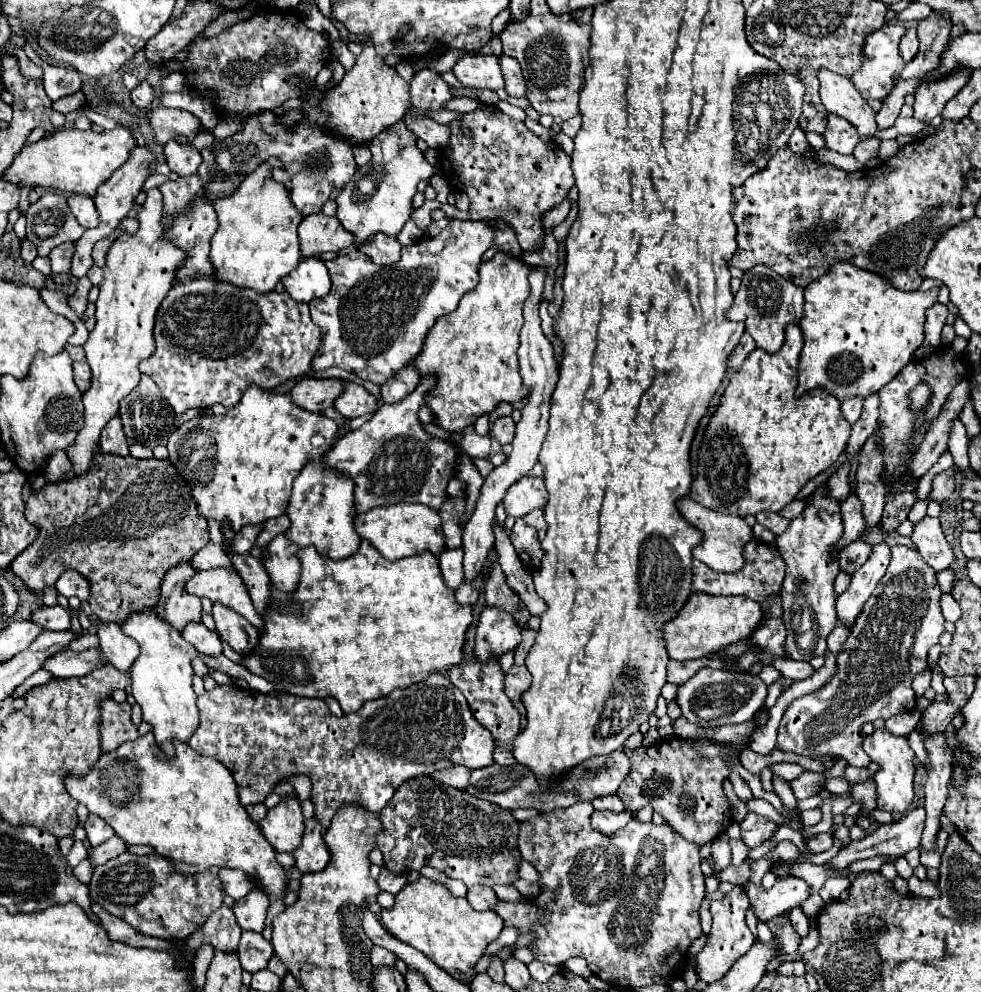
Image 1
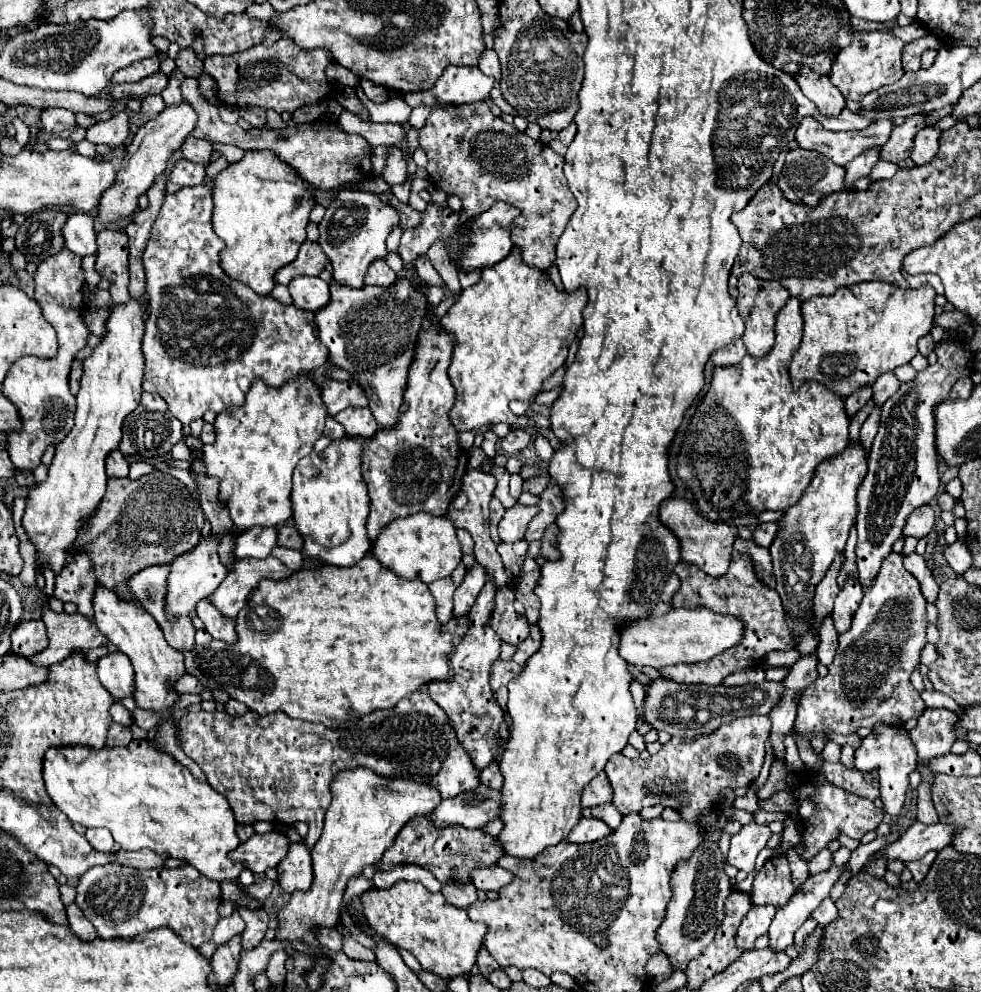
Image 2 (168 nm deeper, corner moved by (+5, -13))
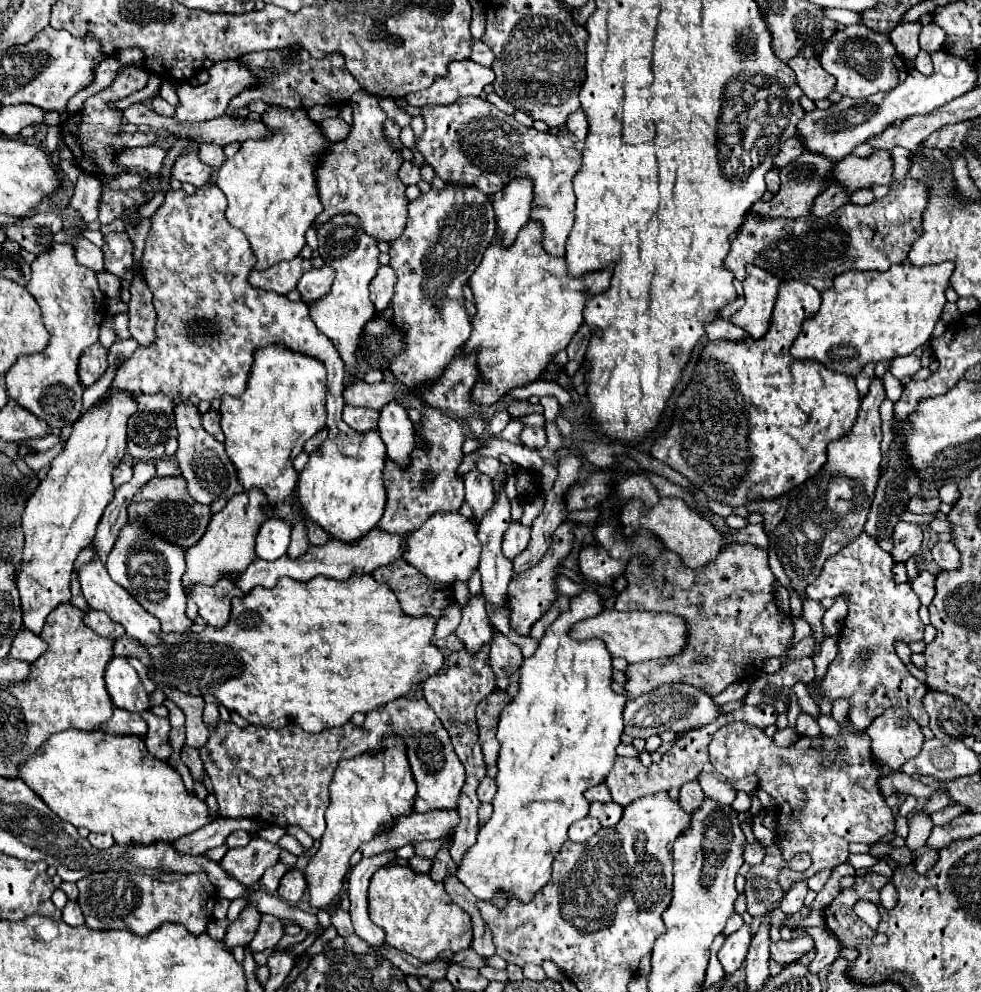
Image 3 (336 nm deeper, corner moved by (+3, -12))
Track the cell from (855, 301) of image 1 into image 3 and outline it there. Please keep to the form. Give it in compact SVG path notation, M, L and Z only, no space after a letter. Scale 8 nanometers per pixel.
M940 262L932 266L896 264L886 272L844 272L836 276L836 288L822 292L820 310L804 322L802 332L790 348L790 356L794 360L816 360L832 372L856 376L868 362L884 362L912 354L918 346L924 346L932 338L942 306L946 304L944 292L948 288L952 270L952 262Z

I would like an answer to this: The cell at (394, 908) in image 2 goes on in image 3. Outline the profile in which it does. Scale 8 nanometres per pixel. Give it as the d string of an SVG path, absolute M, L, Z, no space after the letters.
M408 866L376 870L368 888L368 910L372 922L384 928L390 946L408 952L422 962L430 962L448 950L468 950L472 944L470 916L450 900L442 884L436 884L428 874L412 872Z

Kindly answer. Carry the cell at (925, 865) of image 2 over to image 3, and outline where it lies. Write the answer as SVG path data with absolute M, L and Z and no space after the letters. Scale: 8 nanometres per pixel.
M922 846L914 852L914 860L912 860L912 866L918 874L926 874L934 864L936 864L936 858L938 858L938 852L936 850L928 850L928 846Z

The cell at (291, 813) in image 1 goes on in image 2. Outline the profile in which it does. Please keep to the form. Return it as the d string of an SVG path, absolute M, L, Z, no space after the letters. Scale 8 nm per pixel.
M270 831L264 835L252 835L246 843L240 843L234 851L230 851L230 859L240 861L252 873L264 873L270 867L276 867L288 853L290 841L286 835L278 831Z

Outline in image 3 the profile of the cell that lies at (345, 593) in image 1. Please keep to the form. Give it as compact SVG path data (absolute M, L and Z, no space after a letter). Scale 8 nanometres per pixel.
M352 574L348 580L316 576L308 582L280 578L274 588L258 586L242 598L234 598L230 622L220 630L206 626L206 630L202 634L162 634L162 644L148 648L148 652L152 654L154 666L156 666L156 672L150 670L150 678L156 682L156 686L174 686L192 696L206 696L206 692L208 692L218 702L222 702L228 710L238 712L242 718L246 718L254 726L282 728L282 726L288 726L288 722L292 722L306 732L322 732L322 730L344 726L356 712L366 714L386 702L402 698L416 684L424 682L428 676L438 674L444 666L444 654L436 644L432 644L434 628L436 628L436 622L432 622L432 618L408 618L408 614L404 614L400 610L400 602L396 602L396 596L392 594L392 590L388 590L388 586L384 586L382 582L376 582L372 578L372 574Z

